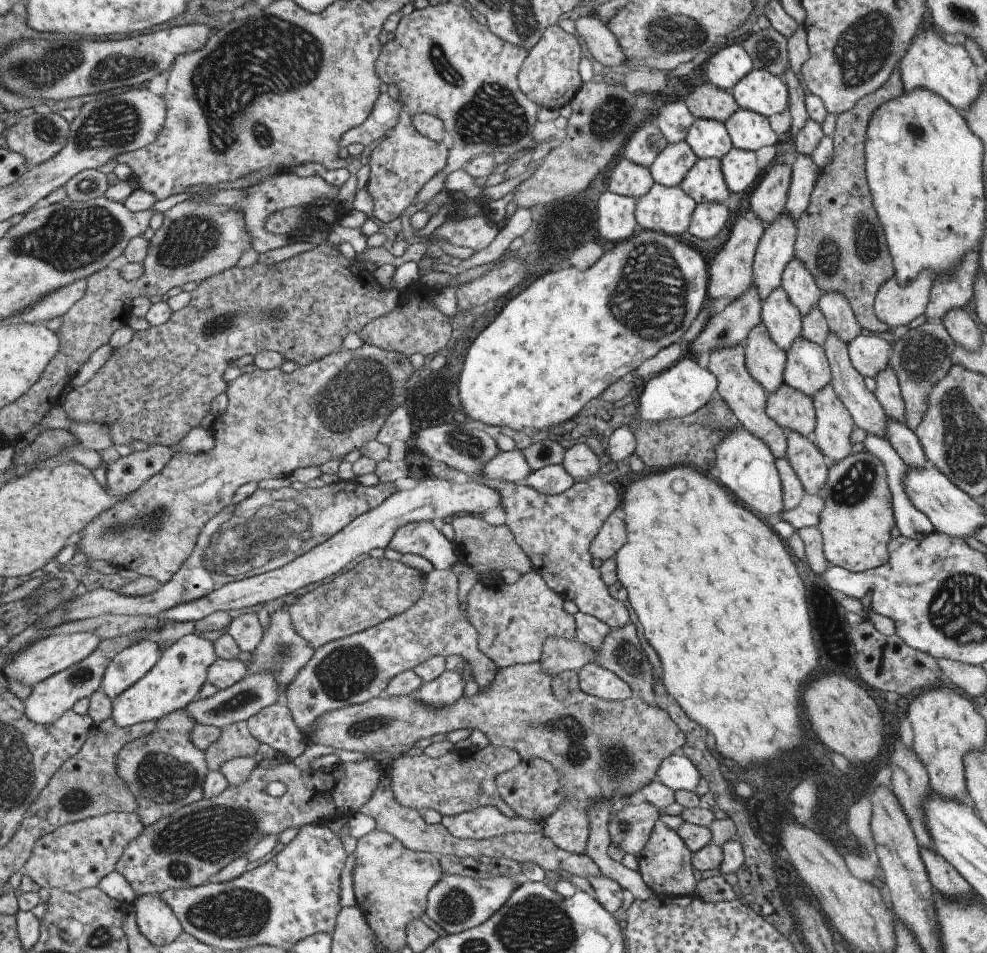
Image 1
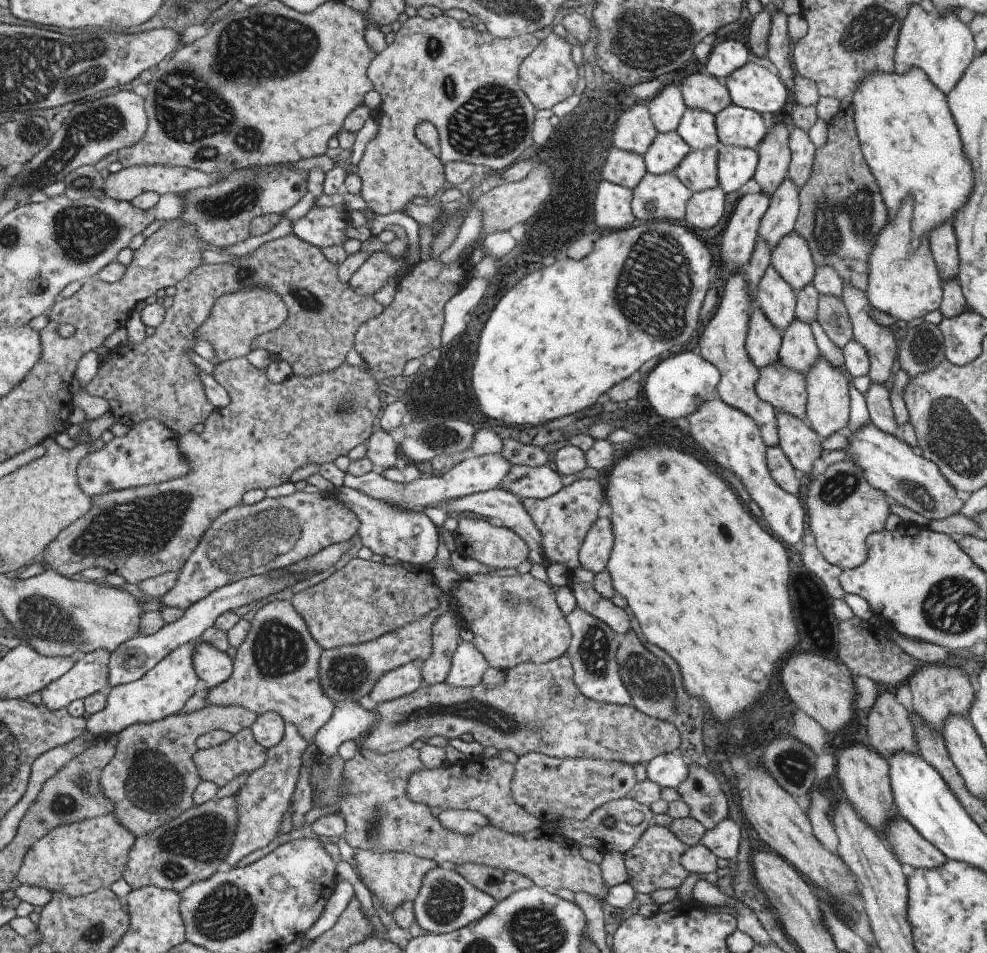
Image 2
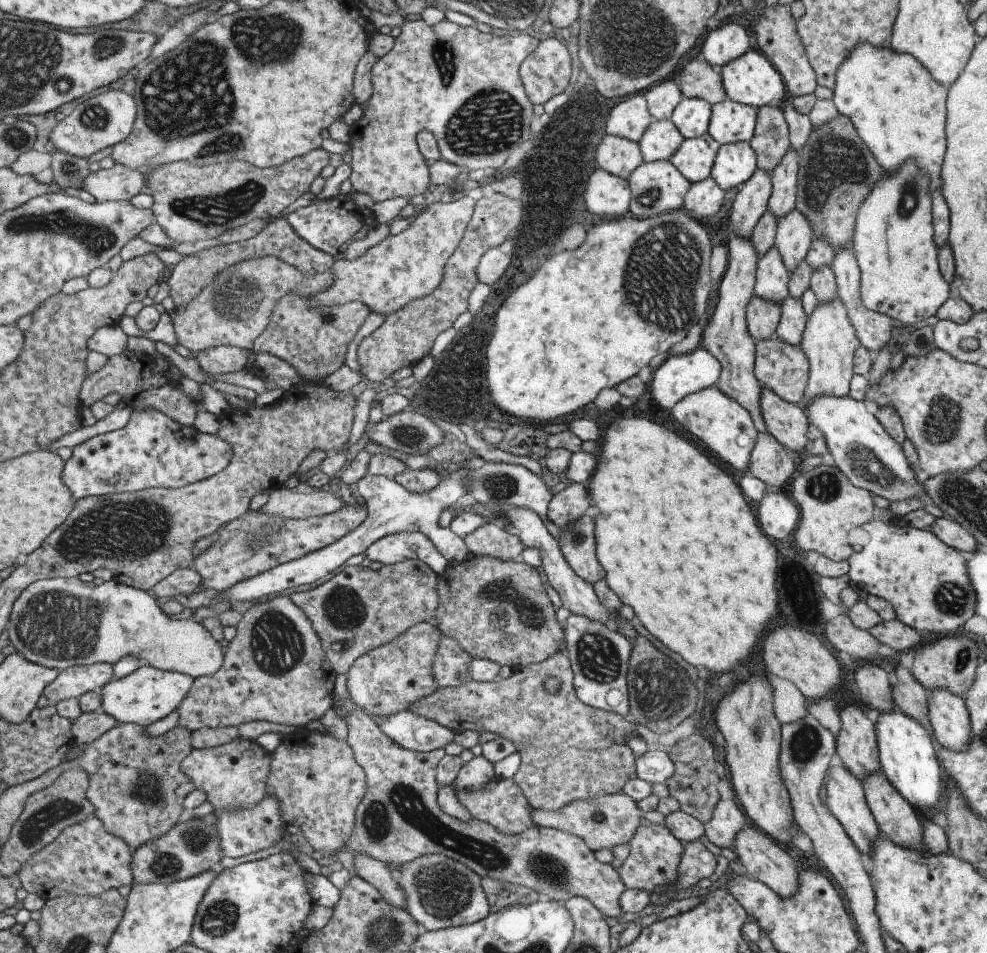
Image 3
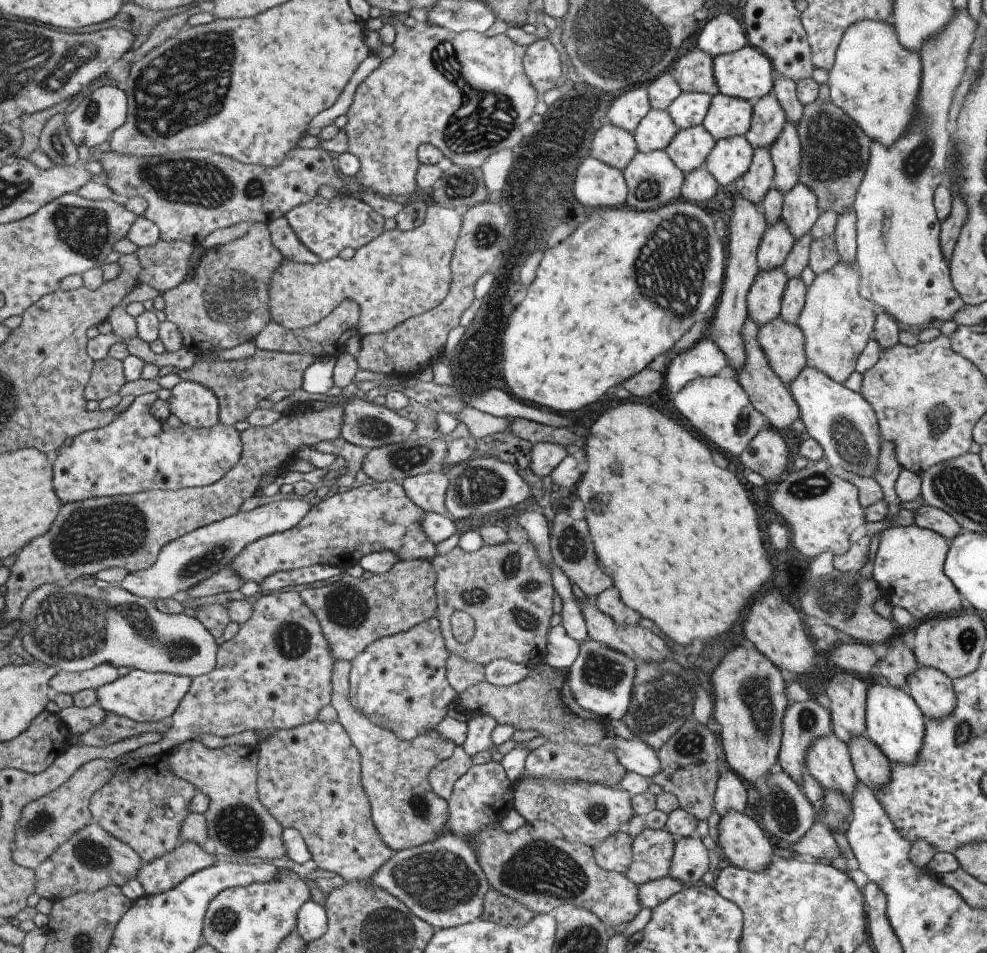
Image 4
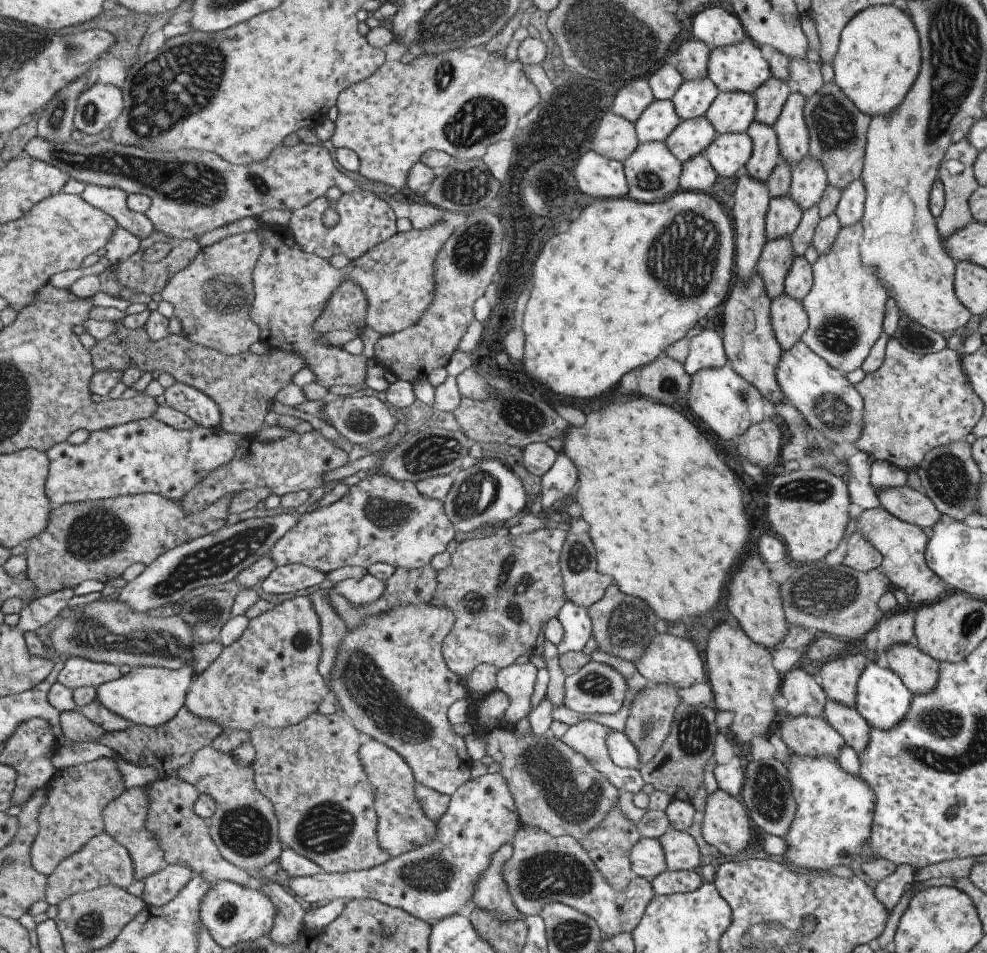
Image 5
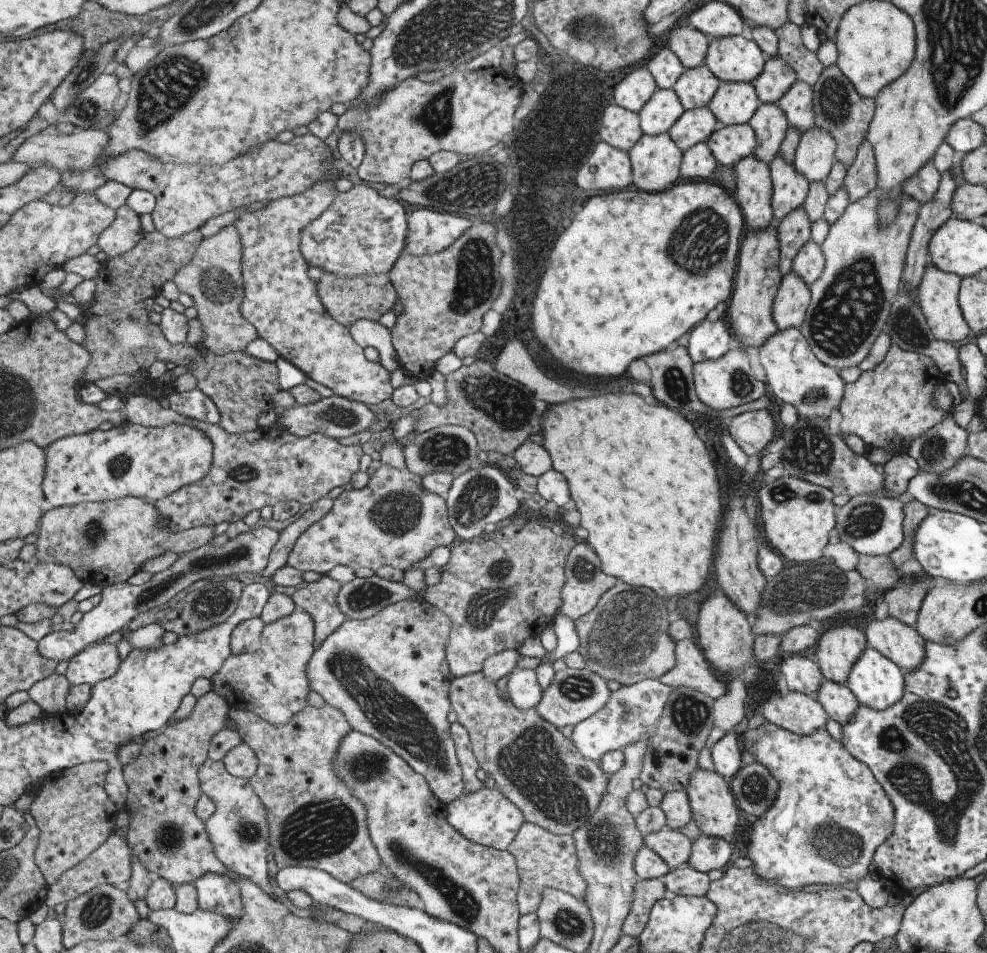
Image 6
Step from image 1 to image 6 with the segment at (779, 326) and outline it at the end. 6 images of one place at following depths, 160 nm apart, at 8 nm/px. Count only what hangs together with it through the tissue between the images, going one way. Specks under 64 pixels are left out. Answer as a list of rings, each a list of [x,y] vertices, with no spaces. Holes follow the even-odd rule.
[[[778,151],[768,167],[772,184],[772,216],[779,222],[790,210],[802,206],[809,182],[795,170],[792,162],[787,162]]]

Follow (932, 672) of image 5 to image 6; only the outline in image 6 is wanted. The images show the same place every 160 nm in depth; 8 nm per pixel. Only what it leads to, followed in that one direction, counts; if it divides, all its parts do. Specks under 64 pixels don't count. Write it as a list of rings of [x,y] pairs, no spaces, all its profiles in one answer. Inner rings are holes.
[[[887,615],[881,620],[872,619],[865,626],[867,646],[886,656],[906,673],[922,663],[924,640],[912,626]]]

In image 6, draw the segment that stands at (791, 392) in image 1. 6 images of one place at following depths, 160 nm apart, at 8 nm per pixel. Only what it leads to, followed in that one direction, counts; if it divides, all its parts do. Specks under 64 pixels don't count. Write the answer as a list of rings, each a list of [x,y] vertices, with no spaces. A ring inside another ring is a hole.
[[[790,268],[781,278],[773,297],[771,316],[777,331],[791,327],[799,328],[803,322],[810,292],[798,274]]]

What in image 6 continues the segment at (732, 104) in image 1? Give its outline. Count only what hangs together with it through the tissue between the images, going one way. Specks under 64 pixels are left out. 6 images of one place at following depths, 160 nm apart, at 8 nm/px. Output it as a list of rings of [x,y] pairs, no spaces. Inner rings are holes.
[[[689,24],[668,30],[667,46],[685,69],[703,63],[709,37]]]

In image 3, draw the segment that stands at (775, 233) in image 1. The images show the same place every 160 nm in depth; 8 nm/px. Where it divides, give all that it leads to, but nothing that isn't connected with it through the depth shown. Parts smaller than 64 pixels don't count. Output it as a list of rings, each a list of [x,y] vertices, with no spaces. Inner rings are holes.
[[[790,146],[769,172],[771,194],[766,210],[772,212],[777,221],[794,207],[797,196],[797,171],[798,152]]]

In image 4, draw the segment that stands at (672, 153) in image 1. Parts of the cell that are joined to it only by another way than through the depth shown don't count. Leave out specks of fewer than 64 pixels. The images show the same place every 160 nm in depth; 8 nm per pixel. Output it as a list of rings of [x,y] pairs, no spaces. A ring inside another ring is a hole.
[[[650,108],[632,133],[637,151],[648,153],[664,149],[678,129],[666,109]]]

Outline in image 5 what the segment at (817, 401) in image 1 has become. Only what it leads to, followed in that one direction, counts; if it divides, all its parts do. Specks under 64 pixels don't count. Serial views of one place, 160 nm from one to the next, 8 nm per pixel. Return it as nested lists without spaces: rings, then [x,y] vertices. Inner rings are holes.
[[[861,219],[838,230],[829,248],[811,265],[812,285],[801,300],[808,316],[808,327],[800,339],[811,352],[844,376],[860,366],[882,333],[888,297],[888,290],[861,262],[859,243],[862,234]]]

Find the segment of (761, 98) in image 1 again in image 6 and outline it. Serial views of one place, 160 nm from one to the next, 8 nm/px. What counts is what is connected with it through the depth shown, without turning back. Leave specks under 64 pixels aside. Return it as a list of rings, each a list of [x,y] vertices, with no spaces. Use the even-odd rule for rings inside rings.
[[[747,33],[730,37],[709,38],[702,60],[720,80],[750,83],[765,64],[764,52]]]

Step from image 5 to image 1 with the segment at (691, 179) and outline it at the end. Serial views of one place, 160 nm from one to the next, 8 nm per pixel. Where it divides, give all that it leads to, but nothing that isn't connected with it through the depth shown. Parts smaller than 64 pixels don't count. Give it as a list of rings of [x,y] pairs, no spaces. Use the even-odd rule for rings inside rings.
[[[720,202],[699,203],[693,207],[689,219],[687,237],[691,240],[691,234],[697,238],[713,238],[727,222],[727,207]]]

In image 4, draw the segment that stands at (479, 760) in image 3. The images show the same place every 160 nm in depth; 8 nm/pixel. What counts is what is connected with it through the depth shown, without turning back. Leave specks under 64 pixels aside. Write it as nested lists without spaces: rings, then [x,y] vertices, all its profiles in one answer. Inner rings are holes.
[[[490,761],[482,765],[471,765],[467,772],[453,783],[451,796],[446,803],[448,804],[446,827],[432,841],[393,852],[376,870],[374,876],[365,880],[367,887],[384,890],[402,902],[417,918],[430,924],[432,928],[440,929],[462,925],[479,918],[484,894],[489,884],[479,864],[474,846],[467,838],[475,835],[486,824],[497,824],[506,809],[513,808],[512,785],[504,774],[500,762]]]

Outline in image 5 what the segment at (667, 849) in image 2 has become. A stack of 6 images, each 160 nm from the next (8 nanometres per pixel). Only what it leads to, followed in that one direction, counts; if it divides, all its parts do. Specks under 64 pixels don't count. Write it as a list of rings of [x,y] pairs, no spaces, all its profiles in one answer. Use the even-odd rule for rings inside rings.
[[[641,837],[628,854],[630,869],[639,877],[652,880],[666,870],[664,856],[656,839]]]

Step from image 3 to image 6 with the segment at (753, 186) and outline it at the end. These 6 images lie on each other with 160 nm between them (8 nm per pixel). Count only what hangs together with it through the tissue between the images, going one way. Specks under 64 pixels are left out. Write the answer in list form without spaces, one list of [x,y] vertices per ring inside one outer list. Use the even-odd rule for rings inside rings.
[[[759,102],[747,124],[755,135],[752,154],[769,164],[780,147],[786,133],[786,118],[777,103]]]

